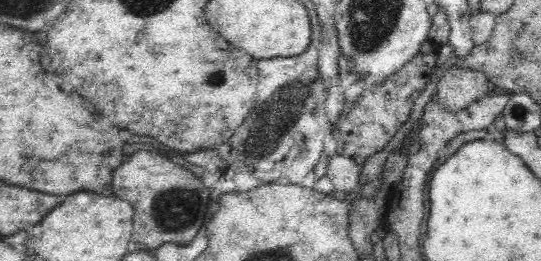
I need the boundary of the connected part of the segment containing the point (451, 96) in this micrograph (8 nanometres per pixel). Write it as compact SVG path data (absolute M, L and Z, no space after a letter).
M455 63L438 78L434 96L448 110L458 112L493 91L484 73L462 68Z

